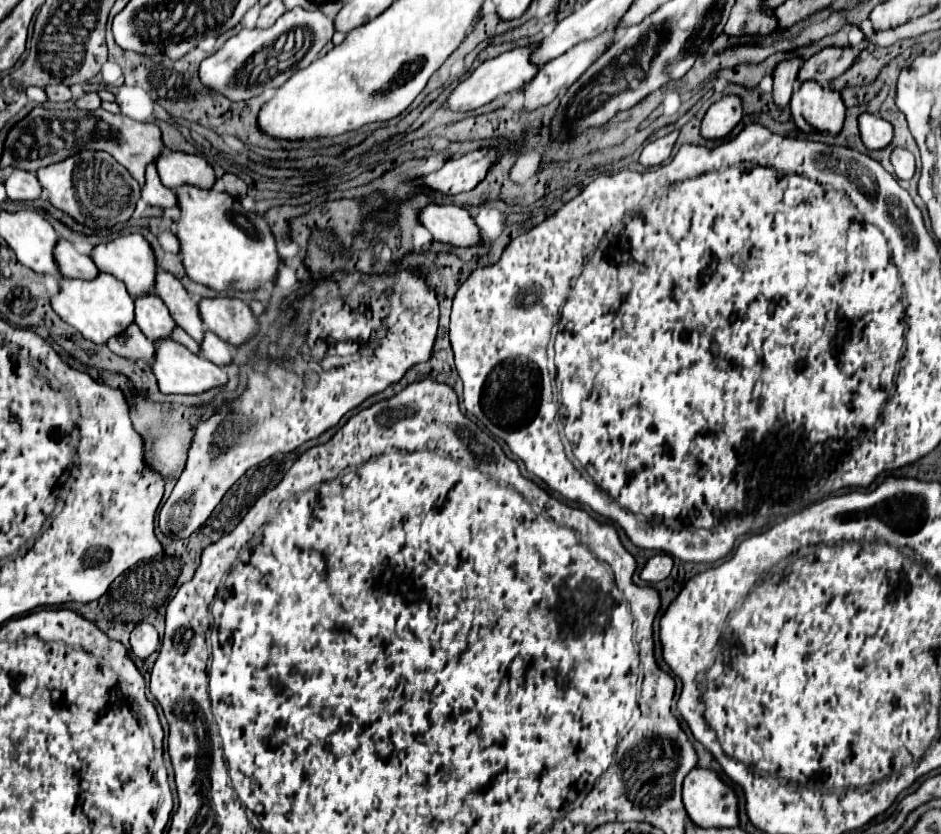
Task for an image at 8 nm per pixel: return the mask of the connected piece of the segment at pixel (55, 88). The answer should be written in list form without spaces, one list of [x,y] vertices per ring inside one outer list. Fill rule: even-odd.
[[[48,85],[44,91],[46,91],[48,99],[54,103],[66,103],[72,99],[72,93],[66,85]]]

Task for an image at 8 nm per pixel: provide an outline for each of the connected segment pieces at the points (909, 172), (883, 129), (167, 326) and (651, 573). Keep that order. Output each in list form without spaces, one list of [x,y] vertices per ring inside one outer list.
[[[894,149],[892,157],[890,157],[892,165],[894,165],[894,173],[898,179],[912,179],[916,173],[916,163],[914,163],[914,155],[906,149]]]
[[[864,113],[858,121],[860,121],[862,143],[866,145],[866,149],[878,151],[878,149],[886,149],[892,143],[894,127],[888,121],[884,121],[880,115]]]
[[[158,295],[136,297],[134,301],[136,301],[136,325],[152,343],[172,337],[176,325],[164,301]]]
[[[658,553],[654,557],[650,557],[644,565],[644,569],[640,571],[640,579],[646,583],[658,583],[664,581],[672,571],[672,557]]]

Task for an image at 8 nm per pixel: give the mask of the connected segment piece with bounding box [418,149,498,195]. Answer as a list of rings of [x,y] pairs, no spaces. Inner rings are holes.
[[[480,149],[464,157],[450,159],[442,169],[418,179],[418,189],[432,189],[446,195],[470,191],[486,177],[486,171],[494,161],[498,161],[498,153],[492,149]]]

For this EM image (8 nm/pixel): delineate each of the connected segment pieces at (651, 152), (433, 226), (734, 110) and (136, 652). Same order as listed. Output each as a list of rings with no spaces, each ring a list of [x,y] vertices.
[[[672,131],[670,135],[644,145],[642,155],[640,155],[640,165],[646,167],[646,169],[652,169],[652,167],[662,165],[670,157],[676,139],[678,139],[678,131]]]
[[[428,205],[420,213],[420,223],[434,235],[436,241],[452,247],[482,247],[480,229],[464,207],[458,205]]]
[[[722,97],[704,115],[700,135],[706,141],[726,139],[742,119],[742,103],[738,97]]]
[[[140,623],[136,629],[130,633],[130,649],[132,655],[138,659],[148,659],[156,649],[158,649],[158,633],[152,625]]]

